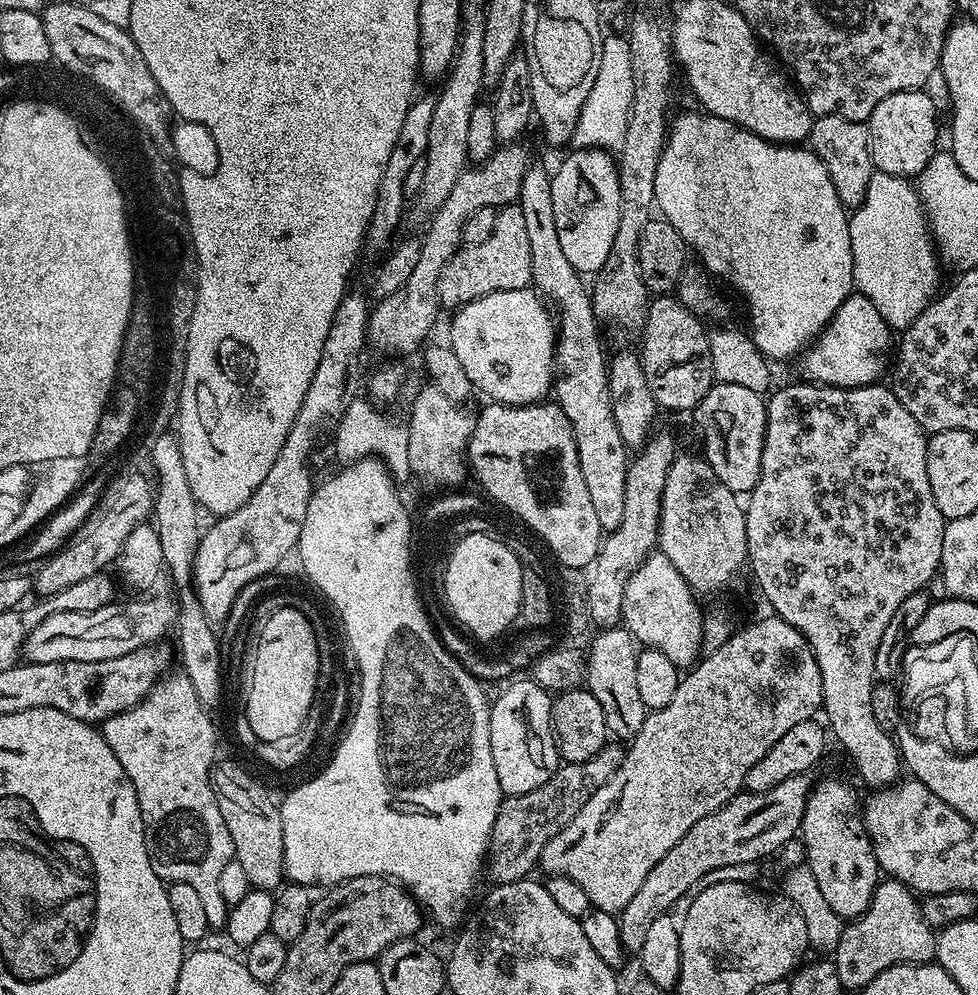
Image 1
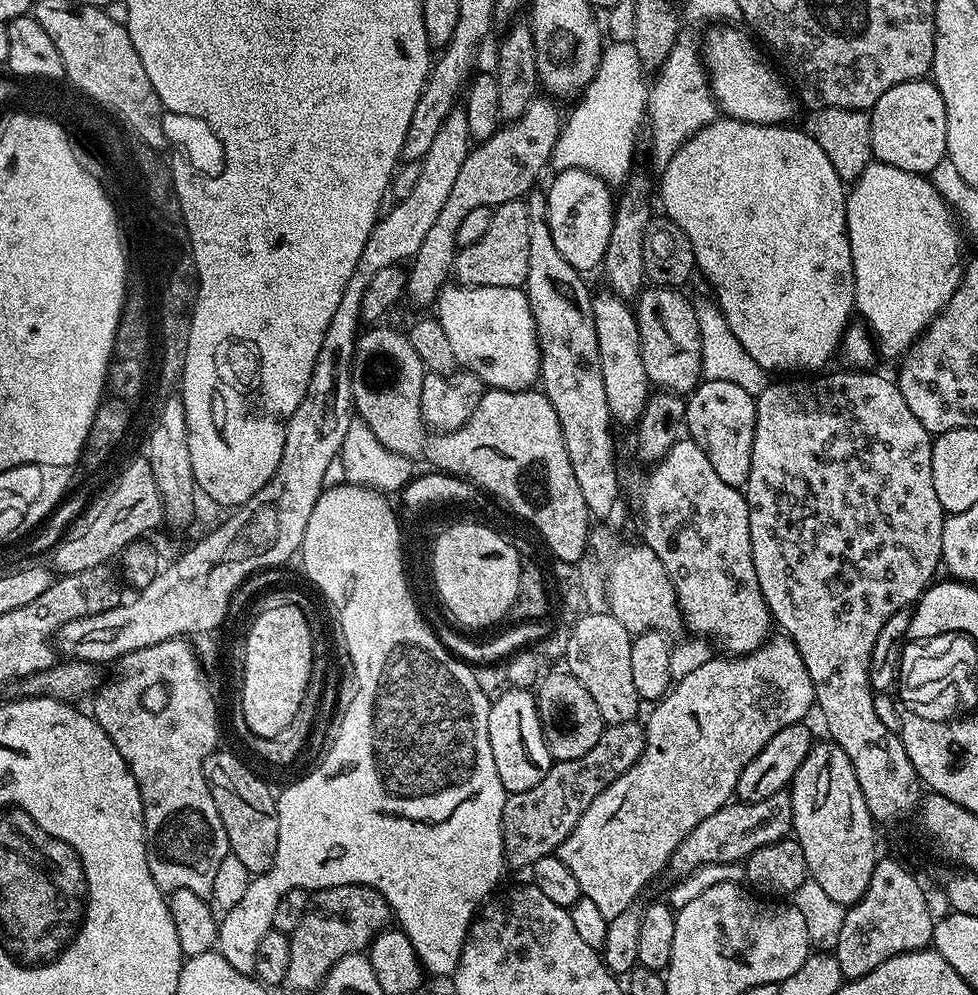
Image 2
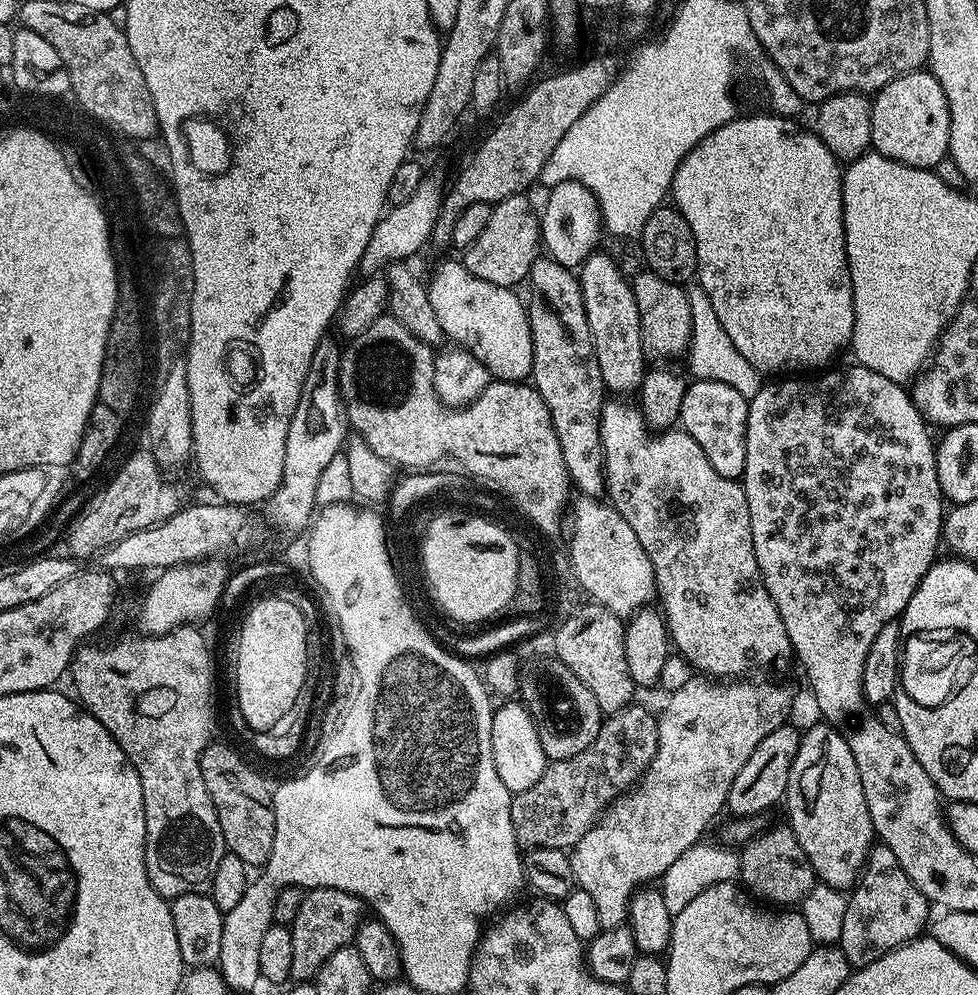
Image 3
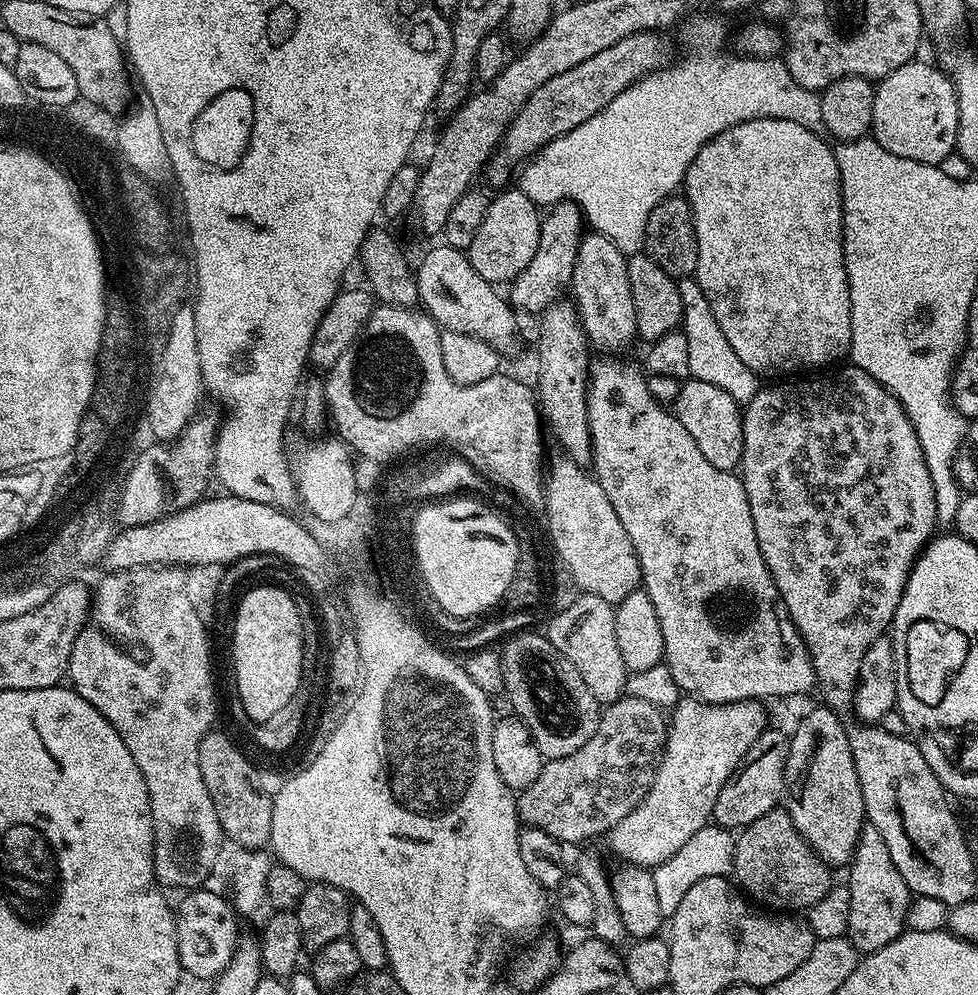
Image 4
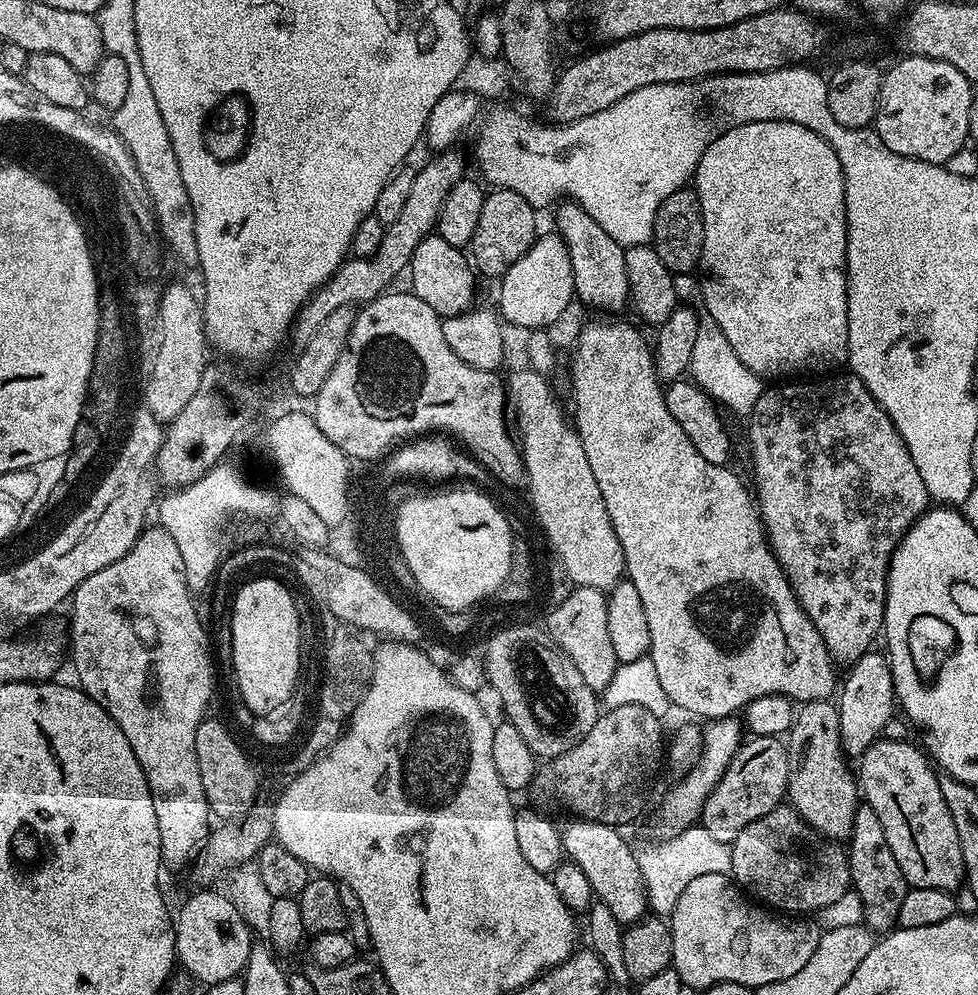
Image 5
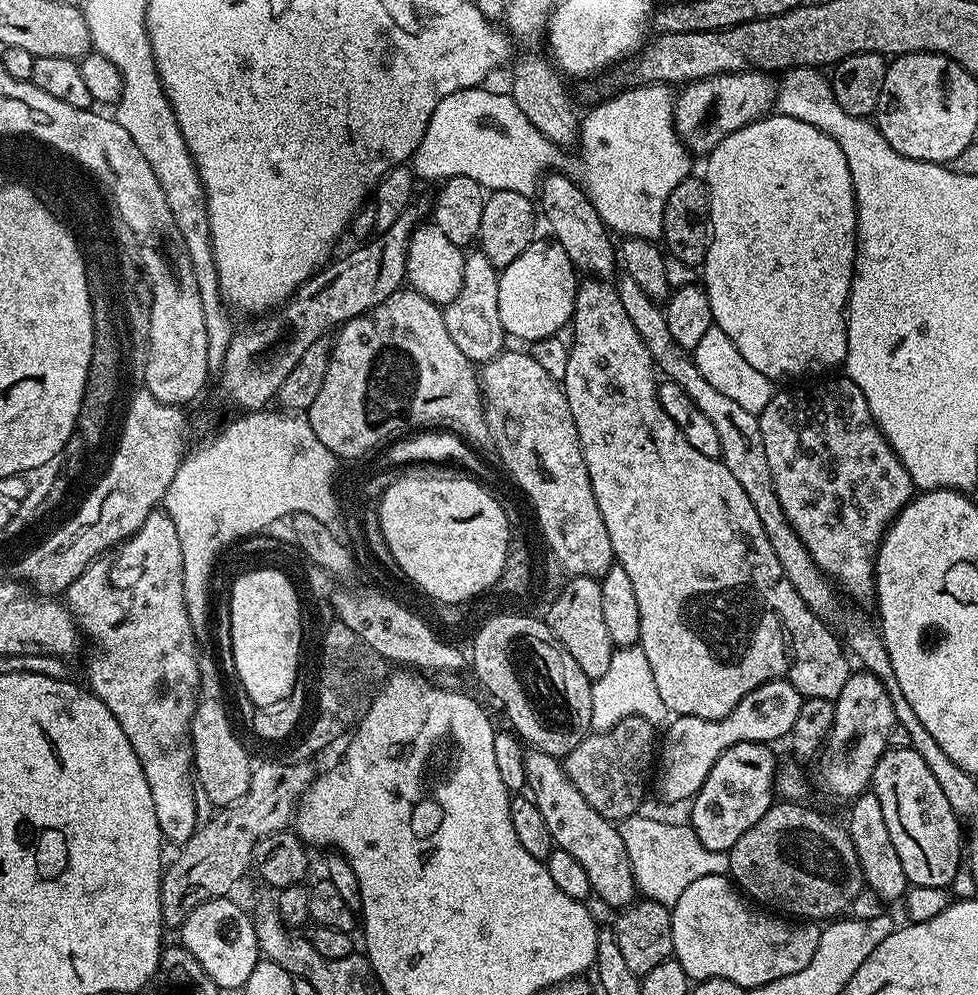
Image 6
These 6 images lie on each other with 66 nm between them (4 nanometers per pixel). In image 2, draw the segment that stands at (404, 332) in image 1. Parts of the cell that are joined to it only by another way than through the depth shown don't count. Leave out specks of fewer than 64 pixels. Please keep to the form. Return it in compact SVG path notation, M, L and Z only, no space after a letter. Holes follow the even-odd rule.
M537 98L526 106L526 114L517 120L509 120L505 123L489 140L477 143L468 153L468 157L462 163L462 168L455 179L451 193L447 196L447 201L439 211L438 218L434 221L434 226L427 231L426 238L422 241L414 257L413 268L408 272L407 295L413 296L420 304L435 305L436 298L440 294L440 289L449 283L450 273L456 263L456 239L458 238L458 225L466 219L466 214L471 214L478 206L490 206L495 208L502 202L510 202L527 197L528 193L537 187L536 179L544 172L544 167L549 167L552 159L552 151L558 142L562 131L562 116L556 113L553 101L548 98Z

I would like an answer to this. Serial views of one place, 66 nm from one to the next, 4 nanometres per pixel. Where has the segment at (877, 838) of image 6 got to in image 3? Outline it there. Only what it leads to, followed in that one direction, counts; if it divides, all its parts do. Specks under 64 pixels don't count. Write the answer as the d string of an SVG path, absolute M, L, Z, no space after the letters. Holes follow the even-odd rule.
M877 843L869 852L868 861L864 863L864 870L860 873L855 888L851 889L848 896L846 918L842 921L842 934L838 947L842 950L842 954L846 954L848 963L853 969L865 968L870 962L878 962L882 954L900 948L903 944L909 944L912 940L921 939L923 932L920 931L923 928L925 931L930 924L928 908L930 909L930 902L918 890L918 886L910 882L906 870L898 866L898 858L894 858L894 850L890 850L890 846Z

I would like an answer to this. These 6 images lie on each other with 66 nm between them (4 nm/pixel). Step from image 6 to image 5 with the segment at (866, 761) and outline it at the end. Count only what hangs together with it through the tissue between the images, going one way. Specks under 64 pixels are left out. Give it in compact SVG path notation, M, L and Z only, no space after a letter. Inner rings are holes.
M869 650L850 665L847 669L848 677L845 680L843 677L842 687L838 692L840 740L844 744L845 753L849 757L853 756L852 758L863 756L864 751L875 740L881 739L886 722L890 722L898 704L896 687L892 681L892 668L888 664L887 655L883 651L876 651Z

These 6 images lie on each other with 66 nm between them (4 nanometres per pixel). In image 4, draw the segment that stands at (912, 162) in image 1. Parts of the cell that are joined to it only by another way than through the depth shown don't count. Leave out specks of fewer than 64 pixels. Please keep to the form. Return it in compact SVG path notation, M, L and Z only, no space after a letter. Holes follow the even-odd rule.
M917 58L906 66L898 66L894 74L875 85L870 136L890 154L898 154L898 158L938 166L956 151L960 107L956 87L947 72L935 63L923 64L922 60Z

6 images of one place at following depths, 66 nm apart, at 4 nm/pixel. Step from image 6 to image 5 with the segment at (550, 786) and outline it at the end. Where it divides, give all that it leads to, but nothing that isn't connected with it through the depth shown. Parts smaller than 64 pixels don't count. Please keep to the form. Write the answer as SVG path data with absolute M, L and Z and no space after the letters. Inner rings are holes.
M569 819L568 825L560 828L564 855L576 864L592 887L592 895L599 903L614 914L621 926L637 924L649 915L647 887L644 885L642 870L639 869L634 848L624 841L619 827L598 824L593 820Z

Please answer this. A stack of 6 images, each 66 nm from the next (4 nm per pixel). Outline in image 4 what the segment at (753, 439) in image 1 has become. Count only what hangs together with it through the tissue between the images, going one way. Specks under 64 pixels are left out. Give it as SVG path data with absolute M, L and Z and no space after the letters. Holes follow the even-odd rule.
M689 378L676 396L674 415L678 422L682 422L682 426L686 426L686 431L689 432L690 438L694 438L698 450L702 450L706 462L727 472L736 472L739 469L744 418L741 405L737 404L734 398L730 398L726 390L718 390L718 386L710 386L710 382Z

